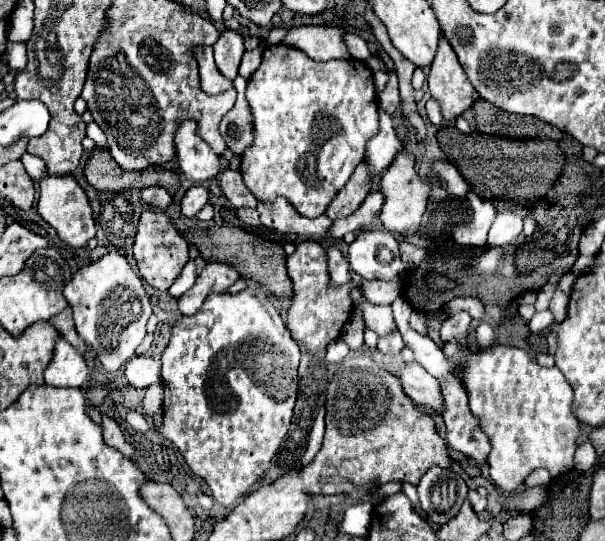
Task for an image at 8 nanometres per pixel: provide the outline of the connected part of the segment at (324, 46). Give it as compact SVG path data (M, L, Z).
M297 25L289 29L283 43L295 49L301 49L315 61L349 59L351 55L347 51L347 45L343 43L343 35L345 31L341 27Z

